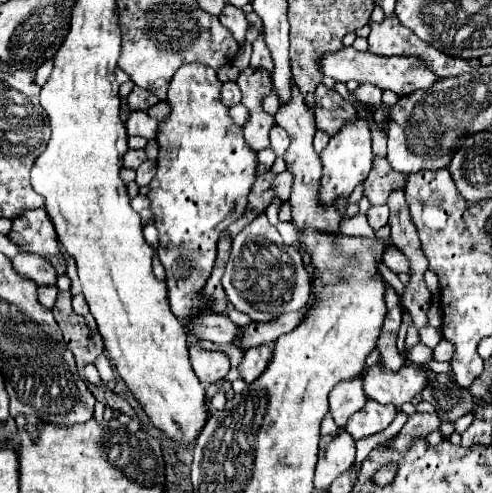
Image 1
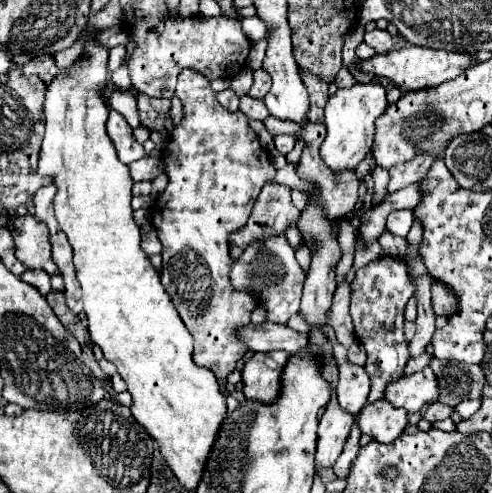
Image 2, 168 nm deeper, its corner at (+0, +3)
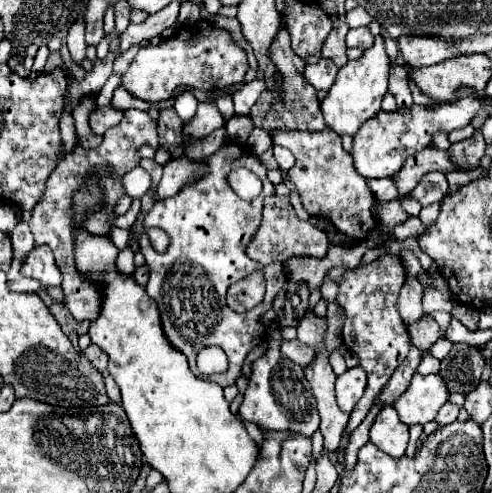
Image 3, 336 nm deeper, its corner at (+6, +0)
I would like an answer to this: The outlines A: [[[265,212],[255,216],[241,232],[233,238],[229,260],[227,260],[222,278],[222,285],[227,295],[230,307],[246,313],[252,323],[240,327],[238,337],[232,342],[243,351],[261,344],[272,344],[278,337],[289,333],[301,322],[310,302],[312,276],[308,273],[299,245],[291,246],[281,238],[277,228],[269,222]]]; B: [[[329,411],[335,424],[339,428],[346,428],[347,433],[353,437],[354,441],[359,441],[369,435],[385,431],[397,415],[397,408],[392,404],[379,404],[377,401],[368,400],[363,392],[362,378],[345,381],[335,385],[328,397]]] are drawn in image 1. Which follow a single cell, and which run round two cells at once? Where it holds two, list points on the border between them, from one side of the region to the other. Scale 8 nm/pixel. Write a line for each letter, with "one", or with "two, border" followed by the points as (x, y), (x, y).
A: two, border (306, 307), (303, 306), (298, 310), (285, 312), (272, 320), (253, 322)
B: two, border (368, 400), (348, 417), (344, 424), (345, 427)

